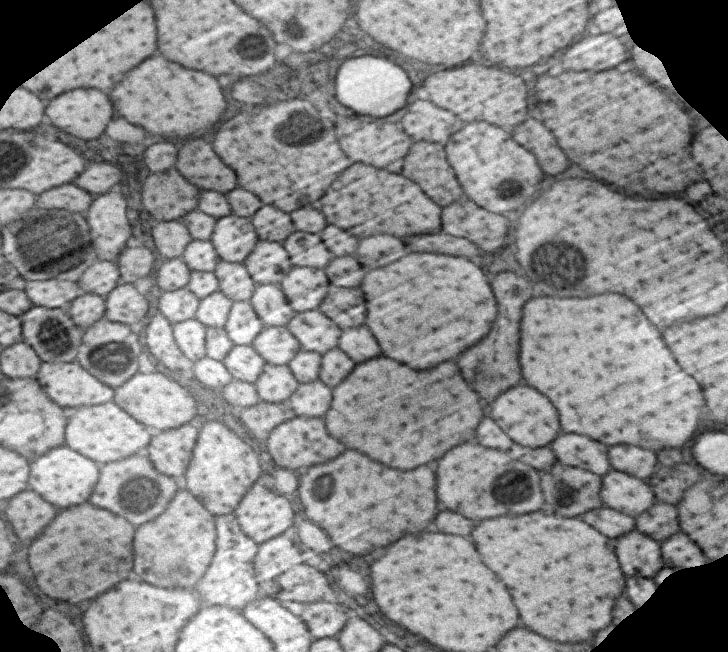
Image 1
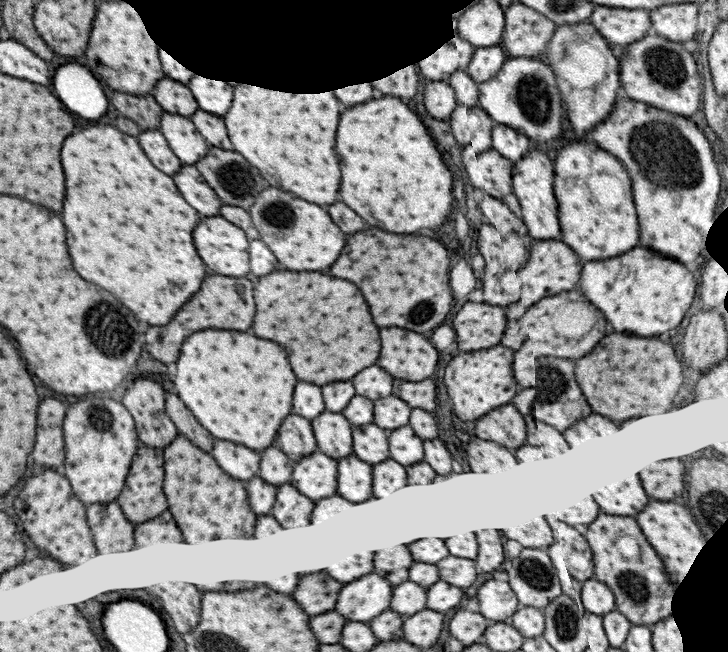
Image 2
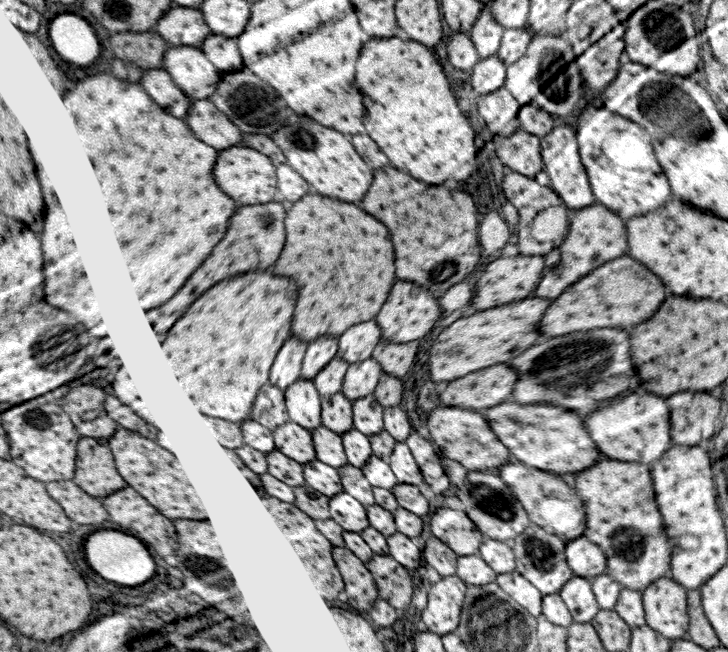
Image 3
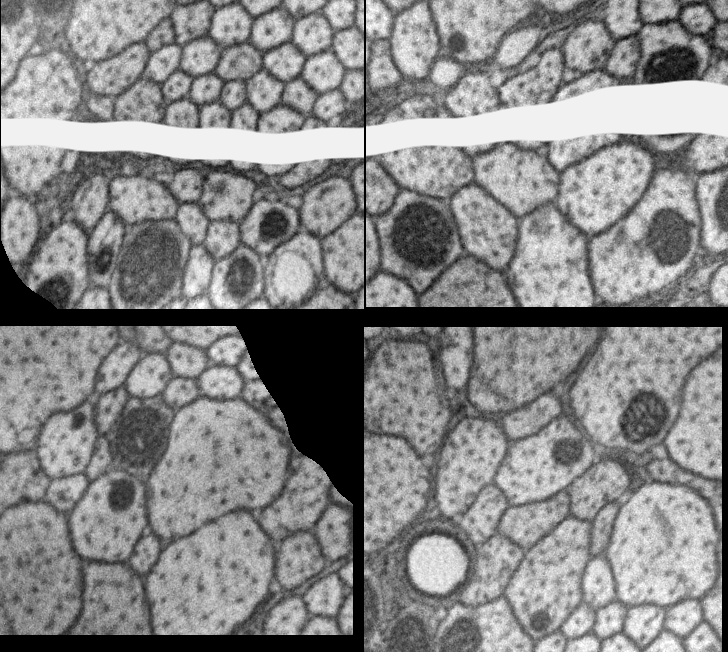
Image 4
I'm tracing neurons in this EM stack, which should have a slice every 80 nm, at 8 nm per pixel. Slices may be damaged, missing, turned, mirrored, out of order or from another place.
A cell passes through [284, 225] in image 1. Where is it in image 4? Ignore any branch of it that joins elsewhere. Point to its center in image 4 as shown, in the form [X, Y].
[190, 21]

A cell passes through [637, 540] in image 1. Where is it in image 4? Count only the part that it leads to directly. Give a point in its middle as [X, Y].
[219, 381]

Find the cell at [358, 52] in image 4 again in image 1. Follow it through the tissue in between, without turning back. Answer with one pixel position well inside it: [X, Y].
[276, 383]

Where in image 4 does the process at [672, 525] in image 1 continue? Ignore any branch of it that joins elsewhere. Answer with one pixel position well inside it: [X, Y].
[186, 361]

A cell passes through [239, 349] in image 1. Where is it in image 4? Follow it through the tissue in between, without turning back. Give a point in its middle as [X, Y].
[323, 71]

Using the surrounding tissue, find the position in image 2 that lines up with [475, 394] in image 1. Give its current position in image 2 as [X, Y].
[251, 296]

